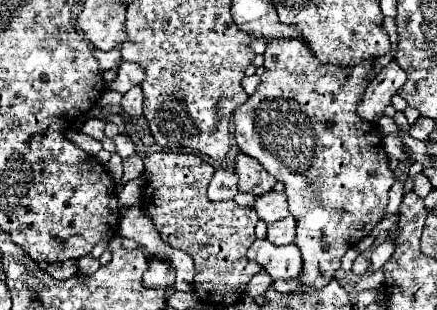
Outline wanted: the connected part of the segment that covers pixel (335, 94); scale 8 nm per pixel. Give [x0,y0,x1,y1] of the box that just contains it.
[234,39,394,291]

